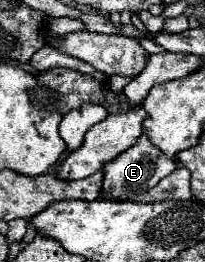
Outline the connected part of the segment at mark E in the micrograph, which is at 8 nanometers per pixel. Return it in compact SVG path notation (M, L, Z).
M142 134L132 148L124 150L114 160L104 164L102 196L110 198L110 200L122 200L122 198L130 198L134 194L144 194L150 188L154 188L164 176L168 176L172 170L176 170L176 162L170 160L166 154L162 154L158 148L152 148L148 142L150 140L146 138L146 134Z

